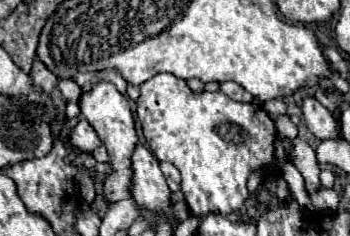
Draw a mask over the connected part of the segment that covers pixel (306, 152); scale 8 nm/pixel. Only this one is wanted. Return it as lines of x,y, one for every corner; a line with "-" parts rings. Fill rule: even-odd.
292,138
290,160
302,172
302,176
306,180
306,190
308,192
318,190
318,186
320,186
320,180
318,180
320,166
318,166
318,162
314,158
314,150
308,146
308,142
304,142
300,138

